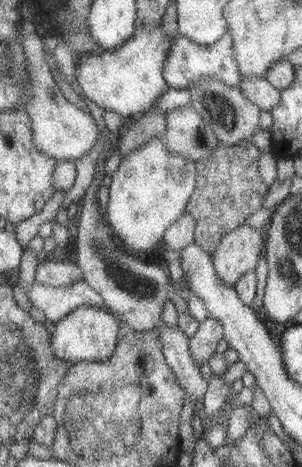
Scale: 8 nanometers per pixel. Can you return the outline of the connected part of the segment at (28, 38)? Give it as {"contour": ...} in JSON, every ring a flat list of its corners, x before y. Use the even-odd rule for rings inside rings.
{"contour":[[22,20,19,26,23,47,28,57,29,74,34,83,34,96,26,111,32,117,36,147,57,161,77,161,89,153,95,142,98,142,100,126,90,113,84,112,80,106,72,104,66,96,62,95,58,82,54,80,54,74,50,72,50,64,46,62,44,41,34,29,32,21]]}

